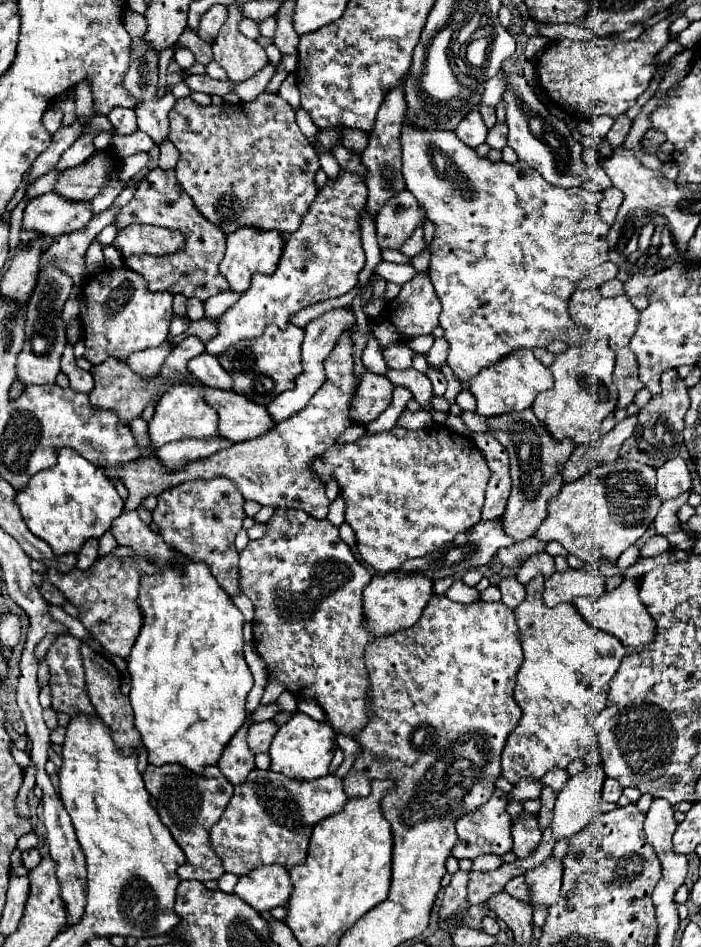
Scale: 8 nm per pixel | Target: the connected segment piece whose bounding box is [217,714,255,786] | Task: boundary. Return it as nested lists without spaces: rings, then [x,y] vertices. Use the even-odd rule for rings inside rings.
[[[251,714],[247,716],[245,724],[237,730],[237,734],[231,738],[231,742],[227,744],[221,760],[219,760],[219,770],[221,774],[233,784],[239,786],[241,782],[245,782],[245,778],[249,776],[251,770],[255,770],[255,754],[249,750],[247,744],[247,730],[253,724]]]

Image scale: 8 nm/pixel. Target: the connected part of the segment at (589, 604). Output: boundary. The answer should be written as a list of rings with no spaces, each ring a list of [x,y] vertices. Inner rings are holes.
[[[623,580],[623,584],[617,590],[607,592],[601,598],[581,596],[581,598],[573,600],[573,604],[577,606],[577,610],[585,616],[585,620],[589,624],[619,638],[627,650],[645,650],[645,646],[649,646],[649,642],[653,642],[653,638],[655,638],[655,622],[639,600],[635,580]]]

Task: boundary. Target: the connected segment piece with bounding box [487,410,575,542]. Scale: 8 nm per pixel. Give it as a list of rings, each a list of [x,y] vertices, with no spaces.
[[[531,410],[493,416],[487,418],[487,422],[491,428],[489,432],[495,434],[495,438],[503,444],[503,448],[507,448],[511,460],[513,488],[501,522],[505,522],[505,534],[509,534],[515,542],[521,542],[523,538],[533,536],[537,526],[545,520],[549,500],[557,496],[563,486],[563,464],[567,462],[575,446],[569,440],[555,442],[545,432],[541,422],[531,414]]]

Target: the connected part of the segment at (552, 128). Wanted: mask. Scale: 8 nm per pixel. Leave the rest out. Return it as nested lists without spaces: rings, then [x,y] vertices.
[[[509,74],[509,84],[503,94],[507,104],[507,126],[509,126],[509,146],[515,150],[519,160],[527,162],[531,168],[541,172],[545,180],[561,188],[577,188],[587,180],[587,166],[581,158],[583,146],[573,140],[569,128],[563,120],[553,116],[533,94],[523,74]]]

